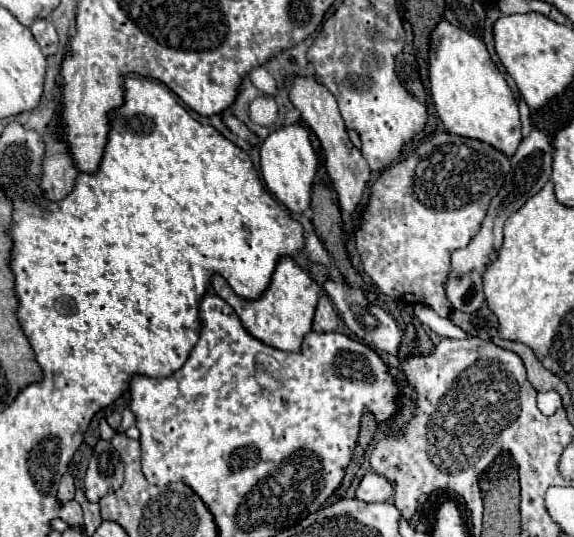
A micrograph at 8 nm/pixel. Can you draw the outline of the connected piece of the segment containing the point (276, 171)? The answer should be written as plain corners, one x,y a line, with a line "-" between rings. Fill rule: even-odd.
286,125
272,131
260,147
260,171
266,187
292,211
302,213
310,205
310,189
316,175
316,153
302,125

